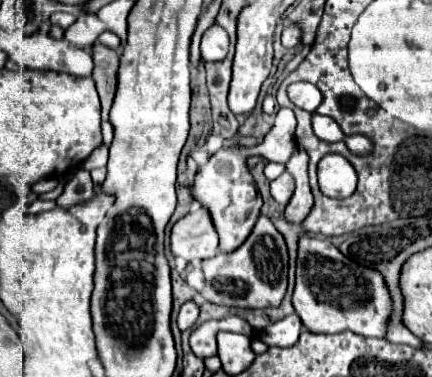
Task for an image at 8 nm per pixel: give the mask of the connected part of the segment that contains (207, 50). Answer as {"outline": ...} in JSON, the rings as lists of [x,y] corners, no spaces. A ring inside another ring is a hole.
{"outline":[[[214,23],[206,33],[202,35],[202,45],[200,45],[204,61],[220,61],[228,53],[228,33]]]}

